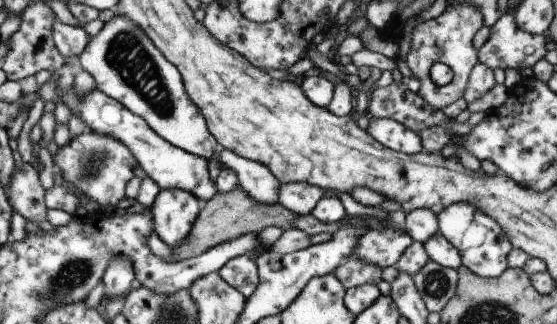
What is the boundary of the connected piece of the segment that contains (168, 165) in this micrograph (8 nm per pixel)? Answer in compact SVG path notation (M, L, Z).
M95 89L90 94L78 98L71 90L62 100L66 102L71 112L74 112L74 116L78 116L84 124L88 124L89 130L116 138L122 144L126 144L128 150L132 150L132 154L136 156L138 165L161 189L180 188L191 192L202 204L218 194L216 184L210 178L209 161L170 144L165 138L156 134L145 120L132 114L112 97Z

